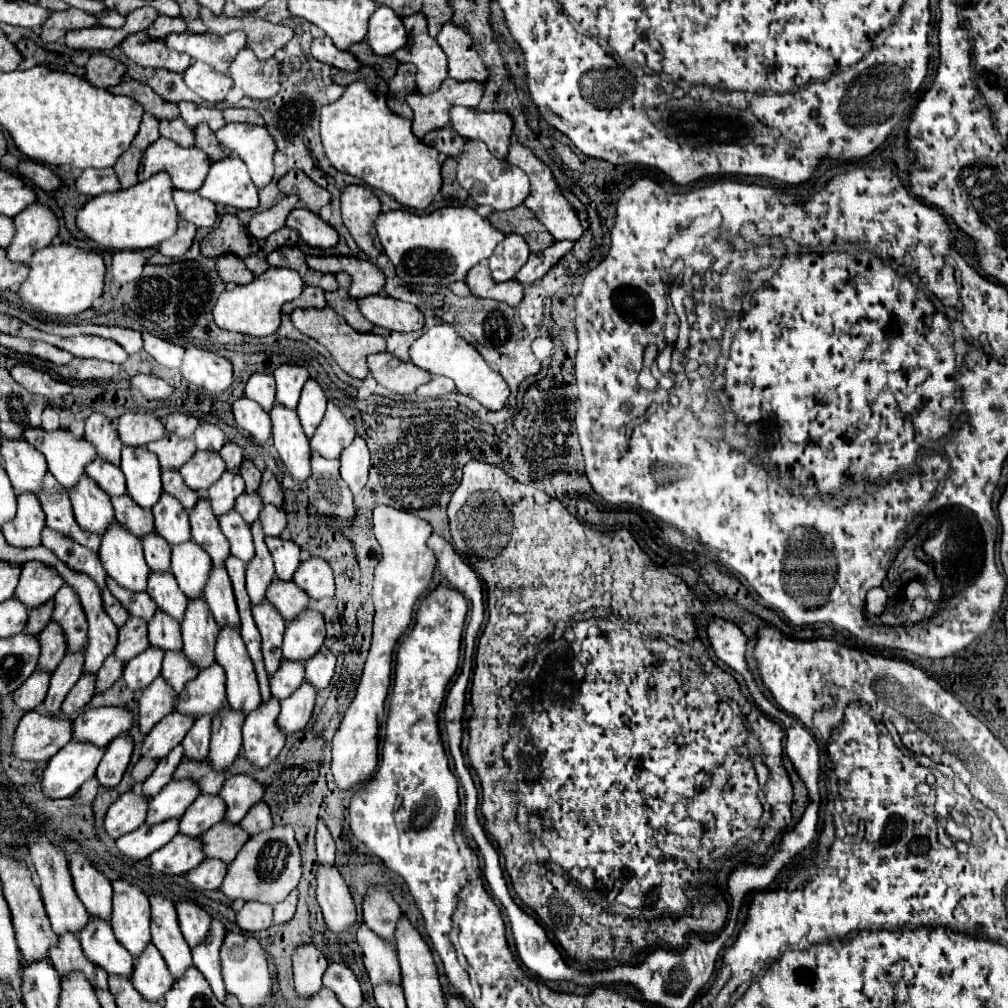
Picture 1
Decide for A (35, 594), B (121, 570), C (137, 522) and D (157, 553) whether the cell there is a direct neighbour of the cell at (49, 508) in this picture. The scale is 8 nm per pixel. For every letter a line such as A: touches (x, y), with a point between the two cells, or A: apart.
A: apart
B: touches (99, 546)
C: apart
D: apart

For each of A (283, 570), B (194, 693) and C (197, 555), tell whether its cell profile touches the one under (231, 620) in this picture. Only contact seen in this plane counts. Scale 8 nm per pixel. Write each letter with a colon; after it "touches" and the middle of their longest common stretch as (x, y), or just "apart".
A: apart
B: apart
C: touches (207, 581)

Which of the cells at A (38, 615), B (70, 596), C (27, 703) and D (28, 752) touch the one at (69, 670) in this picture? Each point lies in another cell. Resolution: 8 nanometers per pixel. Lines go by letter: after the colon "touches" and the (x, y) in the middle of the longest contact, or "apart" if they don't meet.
A: apart
B: touches (74, 653)
C: touches (47, 691)
D: touches (49, 715)

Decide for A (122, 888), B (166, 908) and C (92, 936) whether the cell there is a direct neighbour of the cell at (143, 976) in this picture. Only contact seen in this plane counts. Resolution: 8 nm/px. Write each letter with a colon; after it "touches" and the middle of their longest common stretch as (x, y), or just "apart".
A: touches (142, 951)
B: touches (164, 960)
C: touches (133, 969)

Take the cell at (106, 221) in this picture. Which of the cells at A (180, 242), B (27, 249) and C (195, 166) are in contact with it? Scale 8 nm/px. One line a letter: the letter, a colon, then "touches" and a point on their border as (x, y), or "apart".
A: touches (170, 235)
B: apart
C: touches (158, 173)

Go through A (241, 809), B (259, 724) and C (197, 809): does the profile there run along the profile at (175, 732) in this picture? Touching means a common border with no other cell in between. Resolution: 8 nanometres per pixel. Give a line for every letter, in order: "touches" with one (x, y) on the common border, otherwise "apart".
A: apart
B: apart
C: apart

